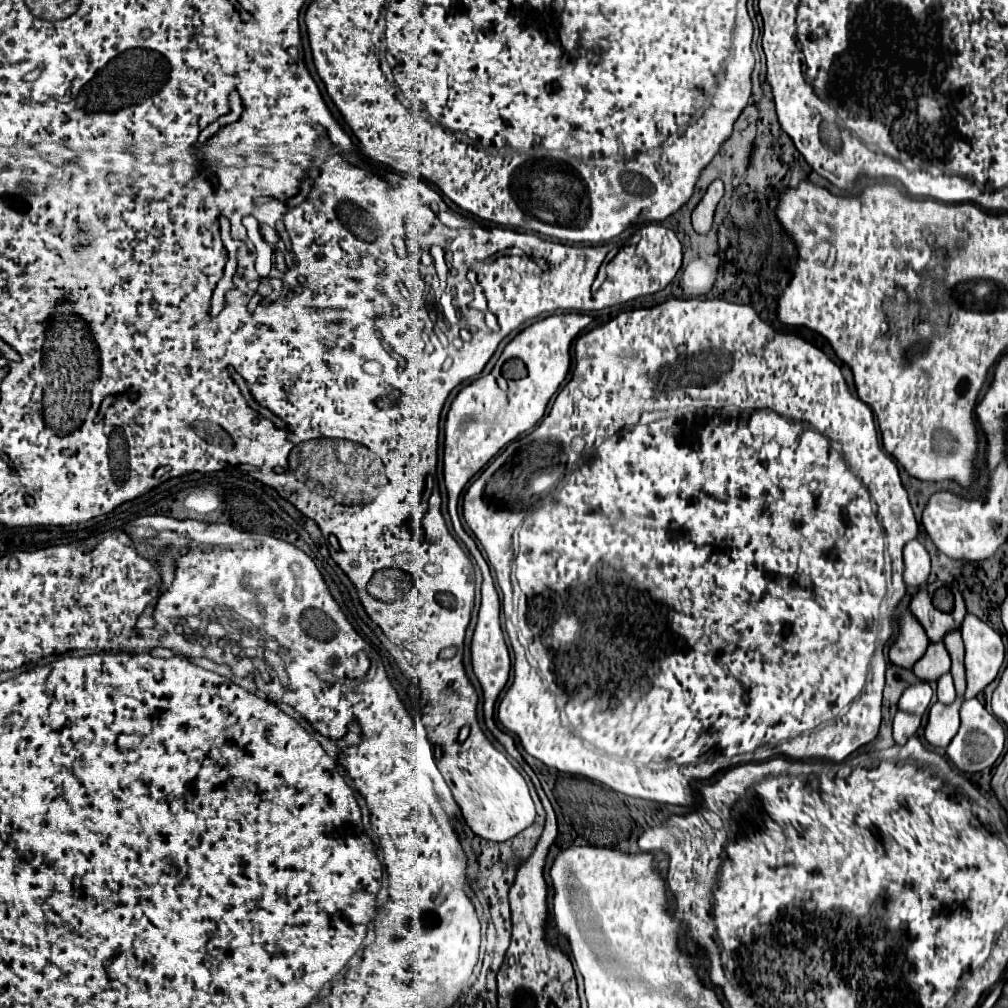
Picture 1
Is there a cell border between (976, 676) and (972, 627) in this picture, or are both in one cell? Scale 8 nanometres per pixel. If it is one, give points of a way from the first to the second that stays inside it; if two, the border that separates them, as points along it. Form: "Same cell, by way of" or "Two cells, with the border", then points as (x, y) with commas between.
Same cell, by way of (978, 651)

